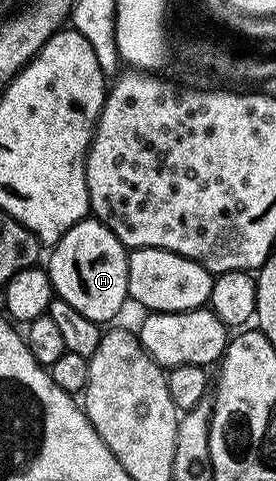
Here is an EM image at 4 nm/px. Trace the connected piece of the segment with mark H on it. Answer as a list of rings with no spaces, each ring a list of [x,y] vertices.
[[[93,216],[80,220],[71,230],[67,230],[67,234],[63,234],[58,244],[52,245],[50,252],[53,253],[49,256],[47,271],[54,293],[60,299],[75,306],[75,310],[79,310],[83,318],[91,318],[99,325],[104,325],[105,320],[113,320],[120,314],[121,307],[129,300],[129,252],[125,244],[119,242],[119,238],[116,238],[101,220]]]

